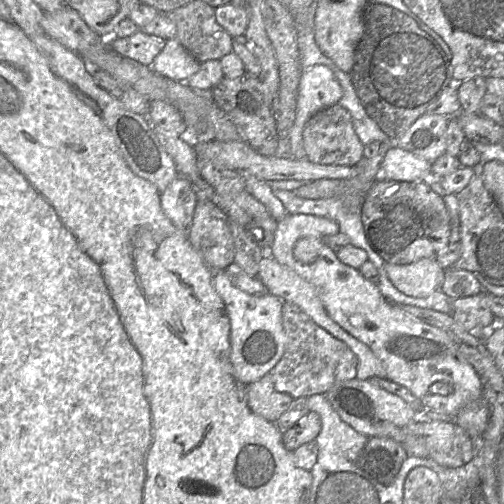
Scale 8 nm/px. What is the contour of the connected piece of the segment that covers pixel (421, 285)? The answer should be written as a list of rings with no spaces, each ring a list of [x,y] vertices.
[[[422,258],[405,265],[384,262],[384,266],[395,287],[415,298],[427,297],[439,289],[446,272],[436,258]]]

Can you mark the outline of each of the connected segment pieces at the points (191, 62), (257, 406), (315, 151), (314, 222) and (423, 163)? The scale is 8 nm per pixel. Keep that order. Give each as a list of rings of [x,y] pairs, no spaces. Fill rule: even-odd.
[[[176,39],[166,41],[161,52],[155,57],[151,68],[154,72],[178,82],[187,82],[198,72],[201,63]]]
[[[270,374],[246,385],[249,409],[256,415],[275,422],[288,409],[293,398],[276,391]]]
[[[338,103],[314,114],[303,130],[306,158],[314,164],[356,166],[363,158],[364,146],[355,133],[350,113]]]
[[[305,214],[287,215],[282,220],[278,220],[277,228],[268,247],[268,254],[316,287],[328,315],[348,333],[368,345],[382,361],[387,372],[386,377],[407,387],[417,398],[421,399],[423,407],[426,408],[425,412],[436,411],[454,419],[465,406],[484,400],[481,378],[474,367],[459,353],[456,342],[447,331],[424,322],[403,310],[400,305],[387,300],[381,293],[378,283],[366,279],[360,269],[342,263],[337,253],[323,243],[324,236],[338,232],[338,223],[331,219]],[[438,381],[449,382],[453,391],[447,396],[431,394],[429,387]]]
[[[401,148],[389,149],[379,169],[380,179],[392,181],[413,182],[428,180],[426,175],[431,170],[432,163]]]

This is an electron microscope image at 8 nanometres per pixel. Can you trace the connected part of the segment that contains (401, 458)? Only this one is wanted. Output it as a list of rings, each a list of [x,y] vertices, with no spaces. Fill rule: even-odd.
[[[368,437],[357,456],[357,464],[383,485],[390,485],[409,457],[403,445],[389,437]]]

